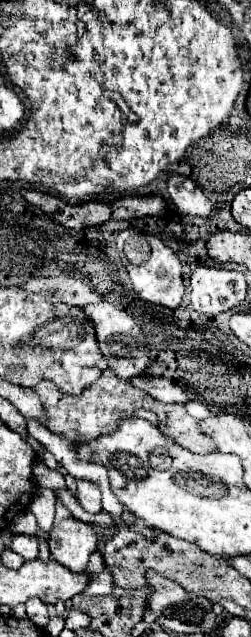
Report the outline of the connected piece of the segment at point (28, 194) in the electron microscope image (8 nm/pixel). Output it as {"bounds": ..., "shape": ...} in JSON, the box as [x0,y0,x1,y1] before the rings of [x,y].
{"bounds":[21,189,61,217],"shape":[[[23,189],[21,193],[23,193],[23,197],[25,197],[31,205],[37,205],[39,209],[43,209],[43,211],[45,211],[47,215],[51,215],[51,217],[55,217],[57,211],[59,211],[59,207],[61,207],[61,201],[55,199],[55,197],[49,195],[49,193],[39,193],[39,191],[29,191],[29,189]]]}

